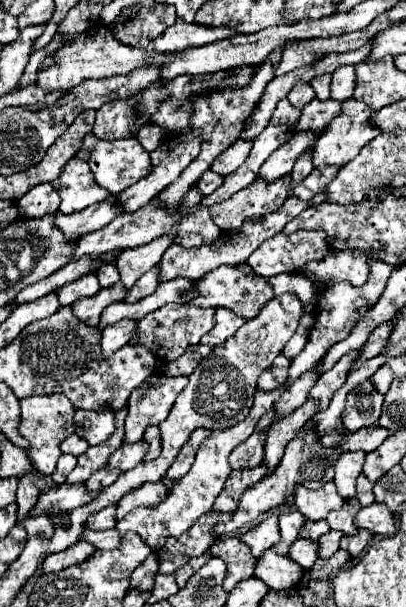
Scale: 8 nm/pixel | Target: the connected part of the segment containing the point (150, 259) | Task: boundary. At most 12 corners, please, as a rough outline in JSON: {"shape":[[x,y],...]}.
{"shape":[[172,235],[124,249],[116,261],[124,287],[160,263]]}

